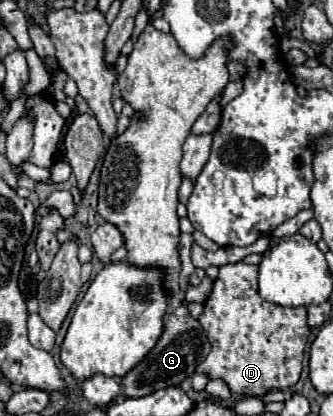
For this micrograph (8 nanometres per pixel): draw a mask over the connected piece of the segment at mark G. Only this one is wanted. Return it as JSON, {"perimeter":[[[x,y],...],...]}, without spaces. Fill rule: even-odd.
{"perimeter":[[[180,304],[166,316],[164,332],[162,332],[158,344],[148,352],[148,356],[136,368],[132,368],[124,378],[120,378],[120,386],[128,398],[142,398],[160,388],[180,386],[186,378],[190,378],[194,374],[196,356],[206,354],[206,352],[210,352],[210,342],[202,330],[202,326],[198,324],[198,320],[194,320],[188,314],[186,306]]]}

